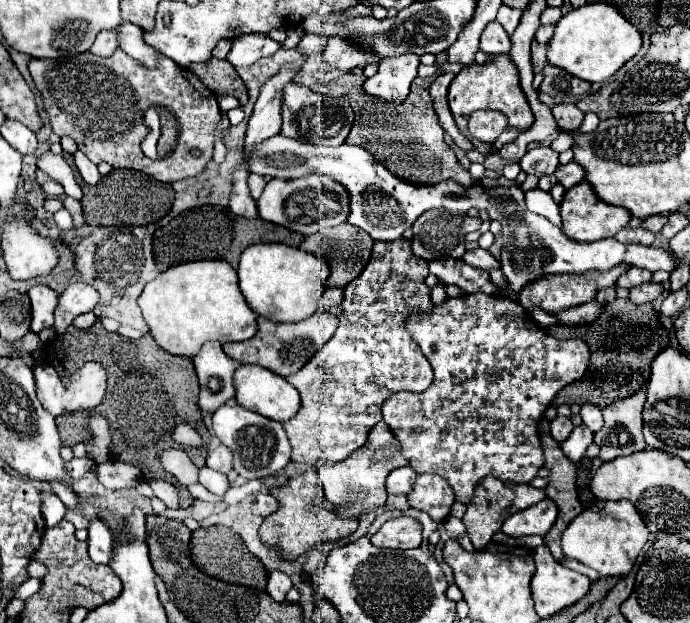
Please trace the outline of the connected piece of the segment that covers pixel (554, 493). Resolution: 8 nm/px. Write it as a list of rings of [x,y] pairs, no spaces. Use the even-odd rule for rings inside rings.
[[[543,418],[539,422],[539,436],[541,436],[541,446],[543,446],[543,452],[545,452],[545,468],[551,472],[549,474],[549,484],[545,488],[545,494],[547,498],[551,498],[557,508],[559,508],[559,516],[553,524],[553,528],[545,534],[545,544],[549,546],[551,554],[555,556],[555,560],[561,560],[563,558],[563,552],[561,552],[561,532],[565,530],[565,524],[569,524],[569,520],[573,520],[573,516],[577,516],[583,508],[579,504],[579,498],[577,498],[577,490],[575,490],[575,464],[571,460],[565,458],[565,454],[561,452],[559,448],[559,442],[553,440],[553,436],[549,436],[549,422]]]

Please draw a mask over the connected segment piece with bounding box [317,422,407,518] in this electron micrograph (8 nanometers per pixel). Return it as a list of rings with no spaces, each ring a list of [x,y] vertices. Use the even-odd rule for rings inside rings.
[[[379,422],[371,428],[367,442],[353,454],[345,458],[345,462],[331,464],[331,462],[319,462],[317,470],[321,474],[321,484],[325,490],[325,498],[335,506],[333,512],[341,518],[361,518],[363,514],[375,510],[377,506],[383,506],[387,500],[385,492],[385,478],[391,470],[405,466],[407,460],[401,454],[401,446],[393,432],[387,428],[387,424]]]

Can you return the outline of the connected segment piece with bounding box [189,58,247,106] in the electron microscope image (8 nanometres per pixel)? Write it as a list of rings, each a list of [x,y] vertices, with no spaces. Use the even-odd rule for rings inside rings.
[[[209,58],[207,62],[201,64],[191,64],[189,70],[213,92],[217,94],[231,94],[235,96],[241,106],[247,104],[247,88],[243,80],[239,78],[237,70],[227,62],[227,60],[217,60]]]

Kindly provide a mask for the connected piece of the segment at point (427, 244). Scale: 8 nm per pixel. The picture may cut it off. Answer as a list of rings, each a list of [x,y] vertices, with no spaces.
[[[445,210],[423,212],[413,224],[413,254],[425,260],[437,256],[461,258],[465,254],[465,232],[461,224],[463,216]]]

